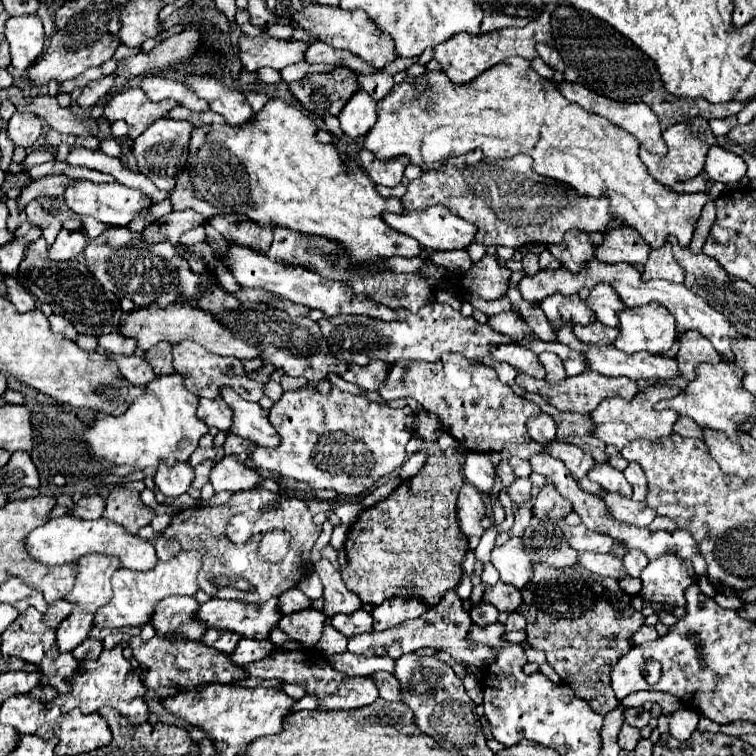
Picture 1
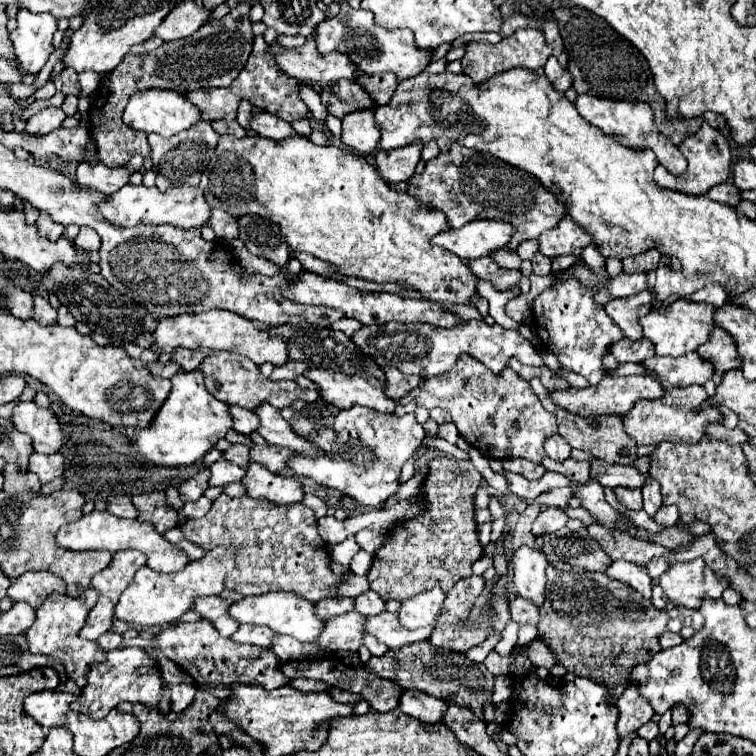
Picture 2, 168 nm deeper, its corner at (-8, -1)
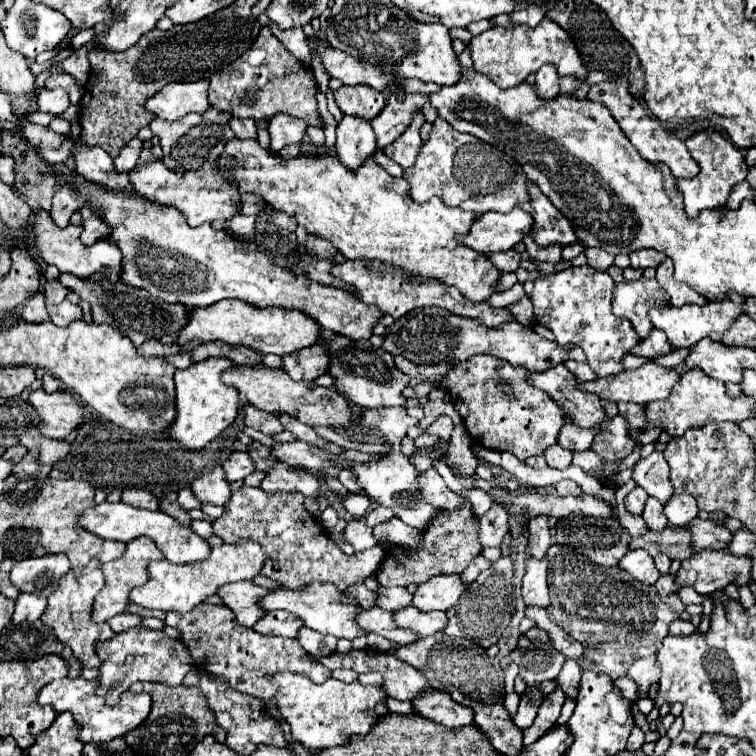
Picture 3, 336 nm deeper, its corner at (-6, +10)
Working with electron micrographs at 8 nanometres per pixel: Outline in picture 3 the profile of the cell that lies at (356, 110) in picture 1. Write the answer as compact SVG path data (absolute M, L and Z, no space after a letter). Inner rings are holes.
M344 114L336 126L336 152L338 158L346 164L346 168L354 170L366 156L374 154L376 150L376 134L368 120L362 116Z

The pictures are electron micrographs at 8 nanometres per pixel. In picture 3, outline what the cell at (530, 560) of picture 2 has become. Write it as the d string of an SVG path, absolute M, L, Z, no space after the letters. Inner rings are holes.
M528 558L526 560L526 574L522 580L522 596L528 606L542 606L546 608L550 604L548 600L548 562Z

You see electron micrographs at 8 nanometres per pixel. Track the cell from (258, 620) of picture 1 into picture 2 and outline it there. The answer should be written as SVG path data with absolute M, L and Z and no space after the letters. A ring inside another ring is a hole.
M266 593L258 597L244 597L242 601L236 601L230 607L230 615L238 623L250 623L250 625L268 625L272 631L280 635L290 635L302 643L316 643L320 631L324 629L324 621L316 615L314 603L292 593Z

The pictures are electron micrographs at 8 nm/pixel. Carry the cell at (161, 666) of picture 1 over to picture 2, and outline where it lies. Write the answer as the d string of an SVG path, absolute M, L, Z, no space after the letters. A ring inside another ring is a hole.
M206 619L196 623L178 623L178 625L166 627L152 641L168 659L172 659L184 671L188 671L190 677L198 683L198 687L210 689L208 693L212 693L216 687L218 689L224 687L224 689L230 689L230 695L232 695L234 683L262 685L264 689L276 689L290 683L290 679L284 677L284 673L280 671L280 659L272 655L272 649L260 649L256 645L244 645L232 639L224 639L216 631L216 627Z

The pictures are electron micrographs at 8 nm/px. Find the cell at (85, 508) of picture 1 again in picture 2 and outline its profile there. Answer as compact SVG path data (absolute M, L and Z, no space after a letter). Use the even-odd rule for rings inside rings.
M126 495L108 497L108 511L116 517L126 517L126 519L136 519L138 517L138 511L136 511L134 503Z

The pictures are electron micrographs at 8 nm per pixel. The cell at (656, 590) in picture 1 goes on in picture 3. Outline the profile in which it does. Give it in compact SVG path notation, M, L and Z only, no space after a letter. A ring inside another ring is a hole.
M706 550L682 560L676 574L678 586L692 586L702 596L722 590L730 582L750 582L750 558L734 556L724 550Z

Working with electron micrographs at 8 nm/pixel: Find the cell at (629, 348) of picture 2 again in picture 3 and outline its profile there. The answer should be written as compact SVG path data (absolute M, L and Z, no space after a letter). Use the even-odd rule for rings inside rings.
M652 328L650 330L650 336L646 340L640 340L640 344L636 344L630 354L636 354L636 356L644 356L644 358L656 358L656 356L662 356L662 354L668 354L672 352L674 348L670 346L670 342L666 340L666 334L658 328Z

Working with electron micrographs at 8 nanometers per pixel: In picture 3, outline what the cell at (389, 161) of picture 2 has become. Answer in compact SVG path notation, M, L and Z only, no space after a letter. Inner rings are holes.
M422 112L414 114L414 120L410 124L410 128L406 128L406 132L402 136L398 136L398 140L394 140L394 144L382 148L384 156L388 156L390 160L394 160L396 164L400 164L402 168L410 168L416 160L416 154L422 148L422 138L420 138L420 128L424 124L424 116Z

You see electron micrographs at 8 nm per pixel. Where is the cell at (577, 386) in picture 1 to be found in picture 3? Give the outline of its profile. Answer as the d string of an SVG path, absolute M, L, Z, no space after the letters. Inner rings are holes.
M646 362L636 370L622 370L614 376L602 378L602 390L598 396L610 402L646 404L666 398L678 378L680 376L674 368L662 368L654 362Z

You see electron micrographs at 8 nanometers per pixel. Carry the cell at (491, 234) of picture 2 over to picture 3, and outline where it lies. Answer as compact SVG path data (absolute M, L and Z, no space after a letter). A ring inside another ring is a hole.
M514 206L506 214L490 210L478 216L468 234L458 236L458 242L482 254L502 252L516 246L532 230L532 224L532 216L520 206Z

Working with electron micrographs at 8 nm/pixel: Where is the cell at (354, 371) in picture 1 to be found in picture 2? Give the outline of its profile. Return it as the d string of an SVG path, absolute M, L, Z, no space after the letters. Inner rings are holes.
M384 369L386 371L386 389L388 395L392 395L392 399L402 399L408 391L412 391L412 387L422 383L422 377L416 375L406 375L400 373L398 369Z

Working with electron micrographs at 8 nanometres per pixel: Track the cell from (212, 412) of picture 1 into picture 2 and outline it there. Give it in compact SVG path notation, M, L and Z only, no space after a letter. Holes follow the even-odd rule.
M230 407L230 413L232 413L232 419L234 419L234 431L238 433L244 433L244 435L250 435L252 431L258 431L260 423L258 423L258 415L252 413L252 411L246 411L242 407Z

